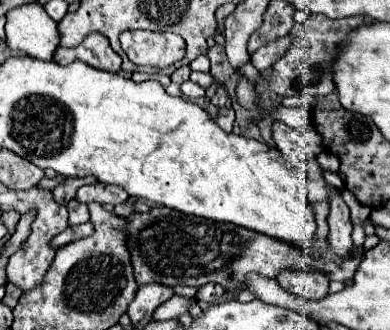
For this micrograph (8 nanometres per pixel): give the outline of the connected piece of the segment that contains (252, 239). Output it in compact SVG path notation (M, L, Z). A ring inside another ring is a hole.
M311 199L317 211L317 247L323 251L321 261L313 261L305 257L305 253L297 247L285 245L281 241L273 241L271 237L261 237L249 229L241 229L229 223L217 223L193 215L185 215L181 211L153 205L147 213L131 213L125 219L125 235L127 249L131 255L131 265L135 273L135 281L139 285L159 283L167 287L189 285L203 287L207 283L219 283L225 291L239 289L249 273L257 273L261 277L275 279L285 269L295 271L321 271L331 281L349 281L355 275L361 255L349 257L349 261L341 261L341 257L333 257L327 241L327 213L329 203L319 199Z

